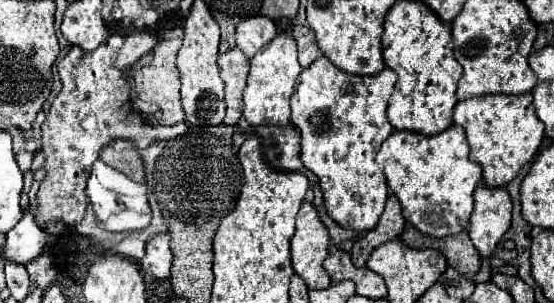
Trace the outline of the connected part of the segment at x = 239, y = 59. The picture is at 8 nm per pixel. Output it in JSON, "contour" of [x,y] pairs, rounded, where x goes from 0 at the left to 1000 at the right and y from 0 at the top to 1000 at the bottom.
{"contour":[[[415,162],[394,182],[397,254],[408,281],[408,413],[426,413],[437,386],[437,300],[448,254],[448,188],[430,162]]]}

